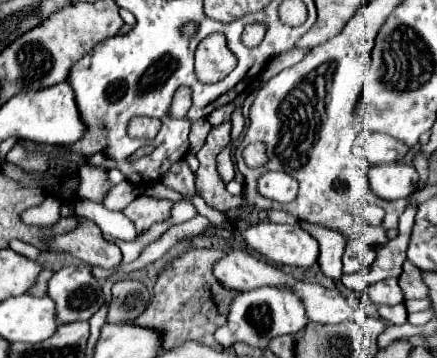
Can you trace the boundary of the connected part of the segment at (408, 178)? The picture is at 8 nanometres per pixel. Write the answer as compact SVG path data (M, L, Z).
M389 163L389 165L371 165L369 167L369 181L381 199L395 201L395 199L407 199L409 193L417 187L417 171L413 165L405 163Z

